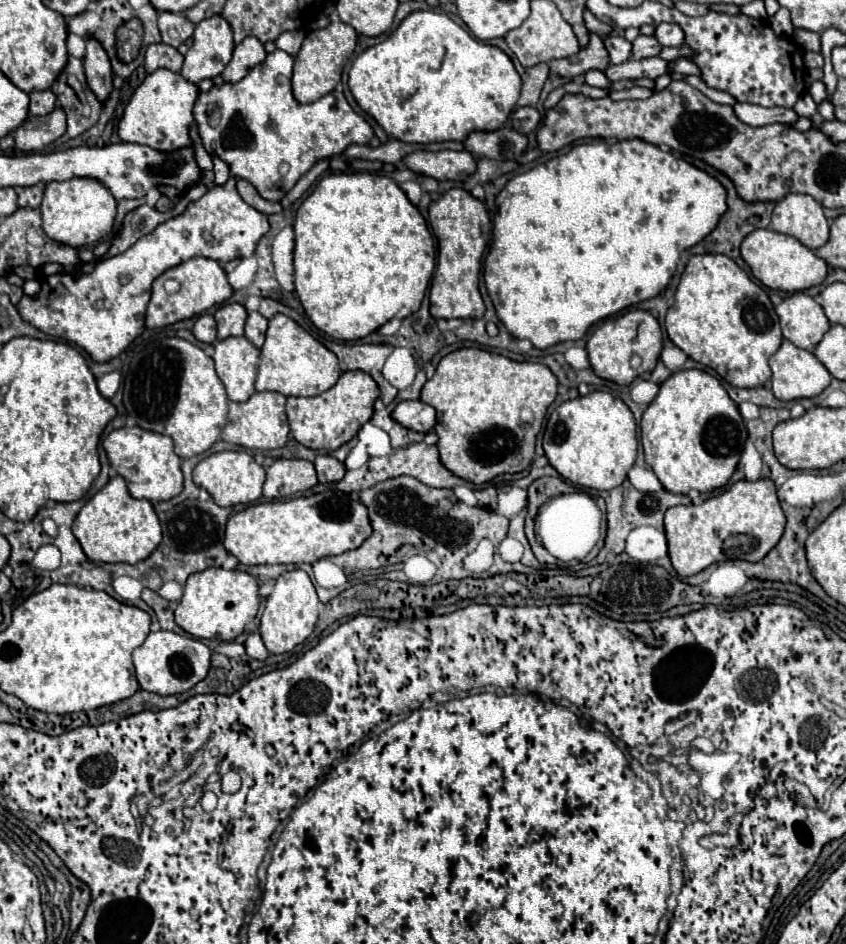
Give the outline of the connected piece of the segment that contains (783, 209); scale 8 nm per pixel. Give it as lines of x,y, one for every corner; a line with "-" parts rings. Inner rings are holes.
787,194
775,204
771,228
797,238
809,250
821,248
829,240
829,224
823,206
809,194

